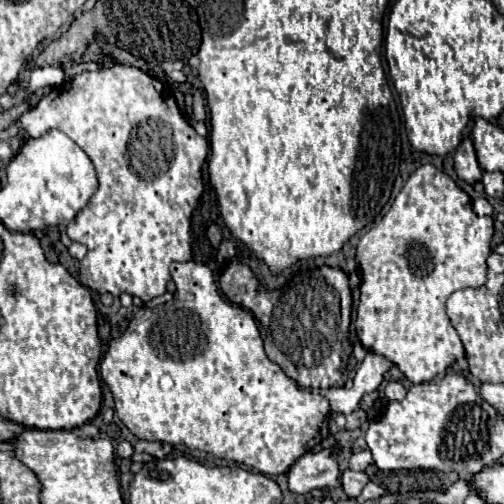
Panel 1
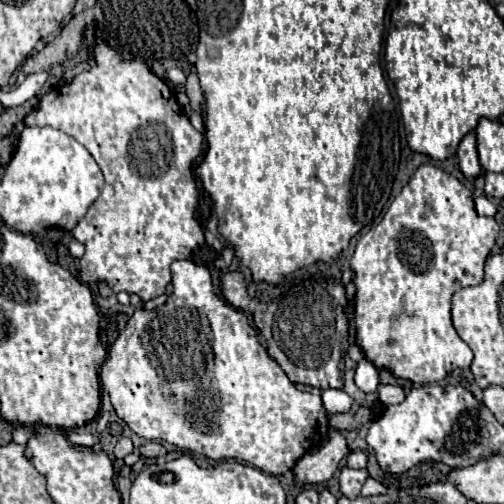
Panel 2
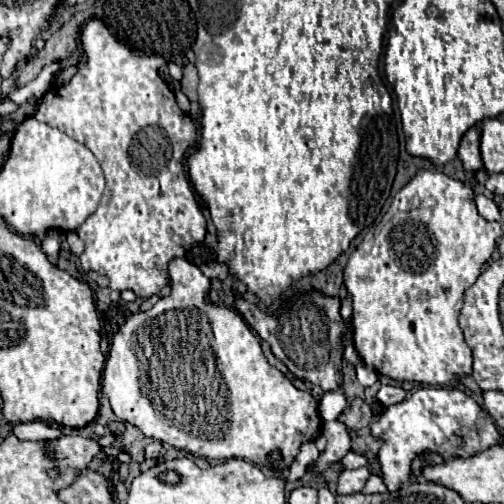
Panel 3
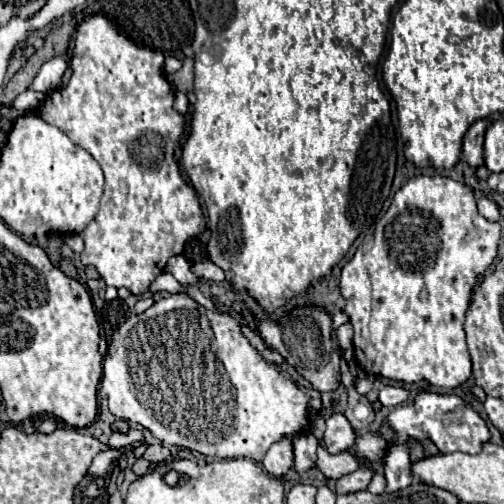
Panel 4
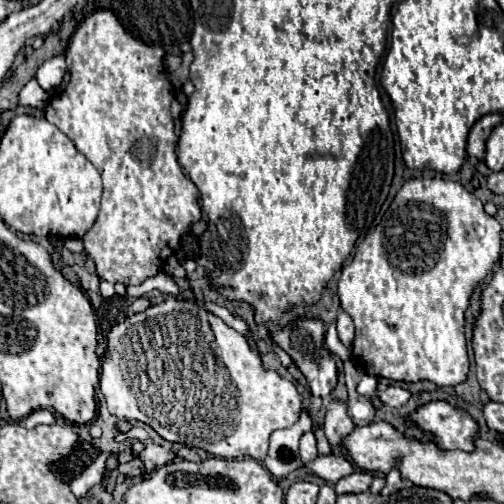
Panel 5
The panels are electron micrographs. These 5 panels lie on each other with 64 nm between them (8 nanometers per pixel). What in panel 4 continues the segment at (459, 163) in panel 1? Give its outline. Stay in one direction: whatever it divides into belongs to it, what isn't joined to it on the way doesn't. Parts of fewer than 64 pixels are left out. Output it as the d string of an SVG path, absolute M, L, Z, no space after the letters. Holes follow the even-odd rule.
M478 120L474 122L466 136L464 136L464 144L462 144L462 154L468 162L470 168L478 168L484 164L484 158L482 158L482 144L484 144L484 130L488 126L488 120Z

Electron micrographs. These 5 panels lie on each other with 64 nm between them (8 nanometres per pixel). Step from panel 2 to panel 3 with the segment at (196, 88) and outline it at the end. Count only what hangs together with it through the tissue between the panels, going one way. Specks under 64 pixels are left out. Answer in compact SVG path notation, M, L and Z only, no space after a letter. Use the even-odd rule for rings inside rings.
M188 64L184 68L184 76L182 76L182 82L180 82L180 90L190 98L190 102L196 102L198 100L196 88L198 88L198 74L196 74L194 64Z

